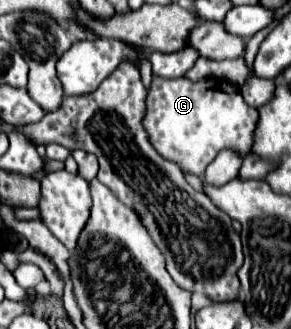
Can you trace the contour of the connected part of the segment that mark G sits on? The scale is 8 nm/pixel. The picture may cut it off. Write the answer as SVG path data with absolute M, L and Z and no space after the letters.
M153 76L149 92L147 92L147 118L143 120L143 128L149 136L151 146L167 160L175 162L183 172L191 172L195 176L201 176L205 172L205 166L221 152L221 150L235 150L241 158L245 158L251 150L251 132L257 124L257 110L243 102L243 96L239 88L235 88L231 82L221 78L209 78L191 82L189 78L159 78Z

